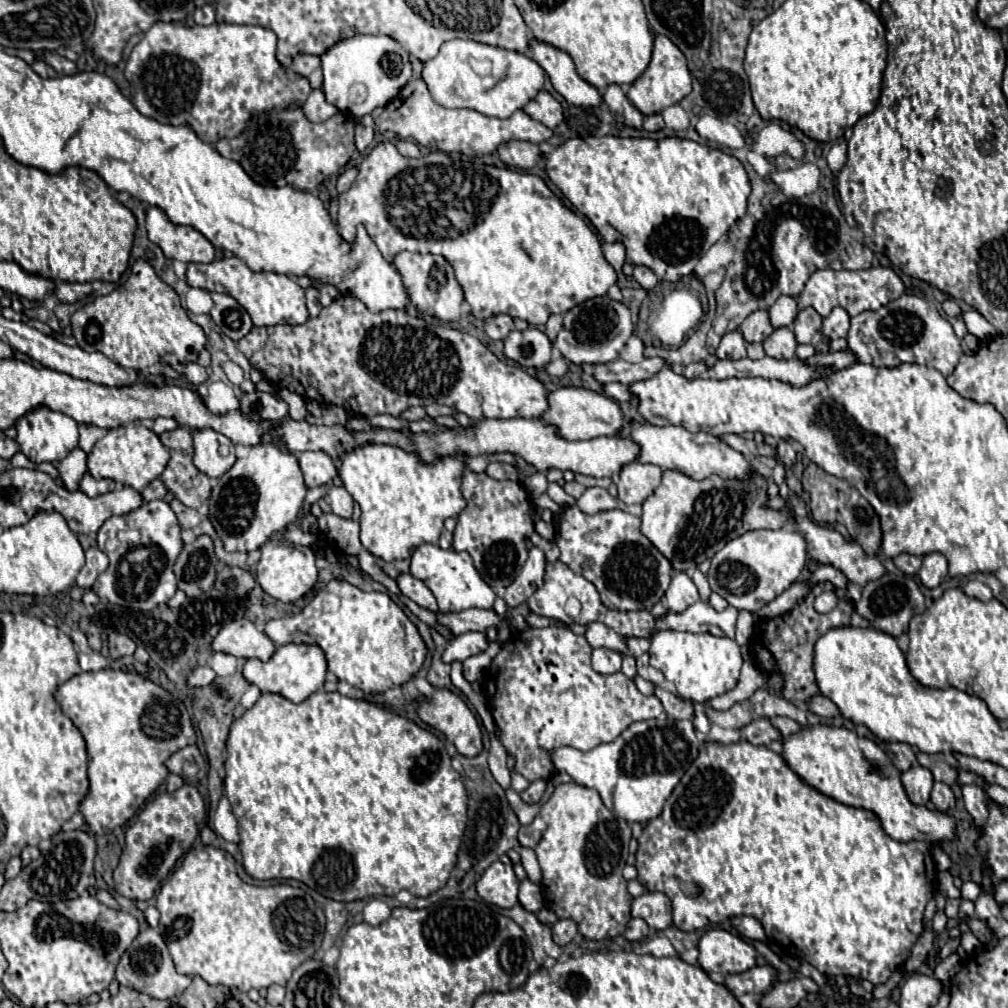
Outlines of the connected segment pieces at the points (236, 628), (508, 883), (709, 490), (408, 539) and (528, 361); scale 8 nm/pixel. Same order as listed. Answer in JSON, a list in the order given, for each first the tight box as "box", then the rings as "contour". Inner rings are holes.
[{"box":[213,619,277,661],"contour":[[[237,619],[237,621],[231,621],[227,623],[219,633],[217,637],[213,639],[213,651],[221,651],[221,653],[229,653],[229,655],[235,655],[235,657],[243,657],[243,659],[259,659],[259,661],[269,661],[273,657],[273,653],[277,651],[277,645],[263,633],[255,627],[253,621],[249,619]]]},{"box":[477,861,519,909],"contour":[[[495,861],[483,877],[477,881],[477,893],[483,901],[497,905],[501,909],[511,909],[517,905],[517,889],[519,881],[509,863]]]},{"box":[641,471,789,571],"contour":[[[665,471],[661,485],[655,489],[651,497],[643,503],[643,515],[641,515],[641,533],[669,559],[675,571],[687,571],[697,565],[701,565],[705,559],[713,559],[713,555],[725,547],[727,541],[741,537],[747,531],[753,529],[781,529],[785,523],[789,523],[787,511],[769,511],[763,509],[767,483],[763,477],[753,475],[749,481],[725,481],[721,477],[707,477],[705,481],[693,481],[691,477],[677,473],[677,471]]]},{"box":[339,443,467,561],"contour":[[[369,443],[345,453],[341,463],[339,477],[361,507],[361,543],[383,561],[409,559],[419,545],[437,543],[443,521],[457,517],[467,505],[459,491],[465,469],[465,457],[461,455],[425,465],[399,447]]]},{"box":[505,327,551,367],"contour":[[[535,327],[513,331],[505,339],[505,355],[523,367],[545,367],[551,359],[551,341]]]}]

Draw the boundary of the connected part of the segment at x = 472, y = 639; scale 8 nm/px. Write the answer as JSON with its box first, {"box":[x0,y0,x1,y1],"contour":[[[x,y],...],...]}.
{"box":[441,633,487,663],"contour":[[[463,633],[453,639],[449,639],[441,659],[443,663],[453,663],[453,661],[465,661],[471,655],[477,655],[487,649],[487,637],[485,633]]]}

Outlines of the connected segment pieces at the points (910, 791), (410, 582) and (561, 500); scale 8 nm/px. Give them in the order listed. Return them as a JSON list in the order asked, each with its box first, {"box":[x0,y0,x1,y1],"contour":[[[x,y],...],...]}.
[{"box":[901,765,933,805],"contour":[[[915,765],[913,769],[909,769],[901,775],[901,781],[903,781],[903,787],[905,787],[911,803],[925,805],[929,801],[929,793],[933,787],[933,775],[929,769]]]},{"box":[397,573,437,611],"contour":[[[407,573],[407,575],[401,575],[397,579],[397,585],[399,585],[401,593],[407,595],[411,601],[415,601],[419,607],[425,607],[429,611],[437,611],[437,601],[423,581],[419,581]]]},{"box":[546,483,576,508],"contour":[[[549,483],[546,492],[548,496],[562,508],[564,508],[566,505],[567,507],[570,507],[576,504],[576,500],[565,493],[563,487],[561,487],[558,483]]]}]

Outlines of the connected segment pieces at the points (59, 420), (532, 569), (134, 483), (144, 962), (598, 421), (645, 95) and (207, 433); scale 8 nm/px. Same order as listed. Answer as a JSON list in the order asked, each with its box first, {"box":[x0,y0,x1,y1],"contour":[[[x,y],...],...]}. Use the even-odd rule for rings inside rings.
[{"box":[15,409,79,463],"contour":[[[37,409],[37,413],[29,413],[29,417],[21,417],[15,429],[17,429],[17,443],[21,447],[21,453],[33,463],[61,461],[73,449],[79,447],[79,425],[65,413],[53,413],[51,409]]]},{"box":[505,547,545,607],"contour":[[[539,547],[529,549],[529,557],[527,563],[523,565],[521,573],[515,577],[515,581],[505,589],[505,603],[509,607],[517,607],[521,603],[525,603],[535,589],[539,589],[543,585],[543,575],[545,575],[545,555]]]},{"box":[87,425,169,491],"contour":[[[121,425],[117,429],[109,429],[95,443],[93,451],[87,457],[87,469],[95,479],[113,479],[141,491],[153,479],[161,477],[167,461],[169,451],[151,429],[147,429],[145,425]]]},{"box":[117,927,191,999],"contour":[[[151,927],[145,929],[143,933],[139,933],[137,939],[131,943],[131,947],[125,951],[125,957],[121,957],[121,961],[117,965],[117,981],[121,985],[141,991],[153,999],[173,999],[191,985],[191,977],[175,971],[173,959],[167,951],[163,937]]]},{"box":[541,387,625,441],"contour":[[[563,387],[549,393],[549,413],[541,417],[553,425],[559,427],[561,437],[569,441],[587,441],[595,437],[615,435],[625,427],[625,417],[617,401],[603,397],[601,393],[589,391],[589,389],[575,389],[575,387]]]},{"box":[627,35,691,115],"contour":[[[657,35],[651,63],[645,69],[645,73],[629,87],[629,91],[627,91],[629,99],[643,115],[657,115],[663,109],[679,103],[689,93],[691,93],[691,73],[687,69],[685,55],[665,35]]]},{"box":[193,429,237,477],"contour":[[[213,429],[193,433],[195,443],[195,467],[209,477],[223,477],[237,461],[235,445],[223,434]]]}]

